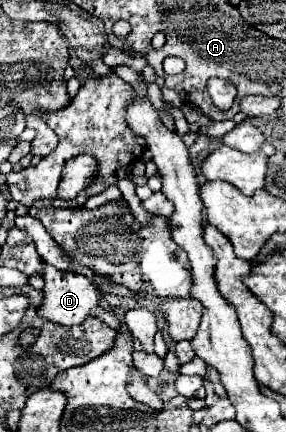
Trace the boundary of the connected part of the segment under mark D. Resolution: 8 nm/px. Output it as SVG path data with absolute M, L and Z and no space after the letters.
M43 261L43 281L45 281L45 287L43 287L45 297L43 297L43 303L39 307L39 315L53 321L53 323L65 325L65 327L81 325L91 315L93 309L101 307L101 299L107 295L103 285L93 283L83 275L59 271L53 265L49 265L47 261Z

